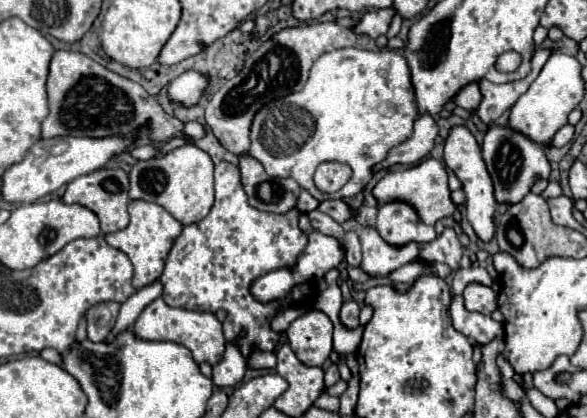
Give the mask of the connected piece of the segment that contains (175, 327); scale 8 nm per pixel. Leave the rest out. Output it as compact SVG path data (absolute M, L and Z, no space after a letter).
M162 298L154 300L152 304L148 304L144 308L144 312L138 316L132 330L142 340L170 340L170 342L178 342L178 344L186 346L192 352L196 364L208 362L214 366L224 356L226 340L222 334L222 324L218 322L218 318L214 314L192 312L192 310L184 310L184 308L172 308Z

